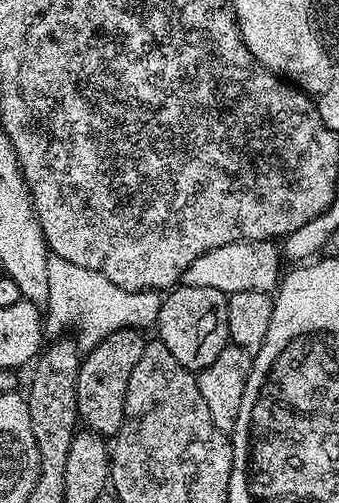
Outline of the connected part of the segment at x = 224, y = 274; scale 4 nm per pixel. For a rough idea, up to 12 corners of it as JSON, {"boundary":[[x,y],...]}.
{"boundary":[[239,240],[190,262],[184,284],[277,291],[282,248]]}

